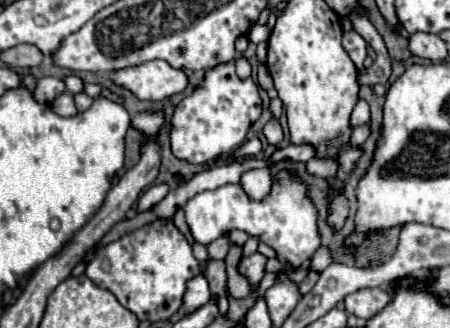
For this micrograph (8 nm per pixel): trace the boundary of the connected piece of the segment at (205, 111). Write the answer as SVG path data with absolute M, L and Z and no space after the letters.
M233 62L215 66L209 72L205 72L203 84L175 108L175 114L171 118L171 150L177 158L185 158L195 164L217 160L221 154L231 152L235 146L239 146L245 140L247 130L259 118L259 114L261 114L261 98L257 92L257 84L251 78L239 80Z

